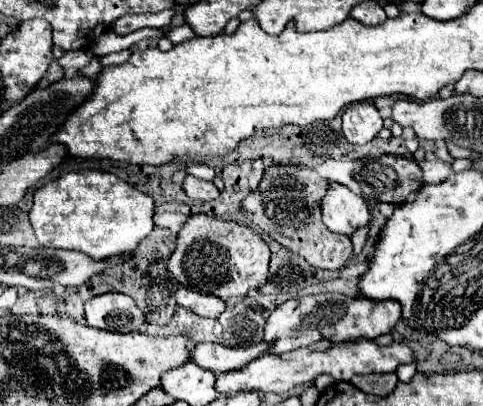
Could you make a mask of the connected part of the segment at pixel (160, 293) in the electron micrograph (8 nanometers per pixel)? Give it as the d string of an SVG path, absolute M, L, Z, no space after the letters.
M154 228L152 234L134 250L134 258L112 268L106 270L106 274L102 272L100 276L92 278L92 282L84 282L78 288L66 288L62 292L62 296L58 298L58 310L60 314L66 314L70 318L80 318L84 316L84 302L88 298L94 298L98 294L104 292L122 292L134 298L136 306L144 312L146 322L148 324L156 324L156 326L164 326L170 322L174 310L176 310L176 300L174 300L174 290L180 286L172 274L166 270L166 262L172 254L172 250L176 248L176 234L172 234L166 228Z

